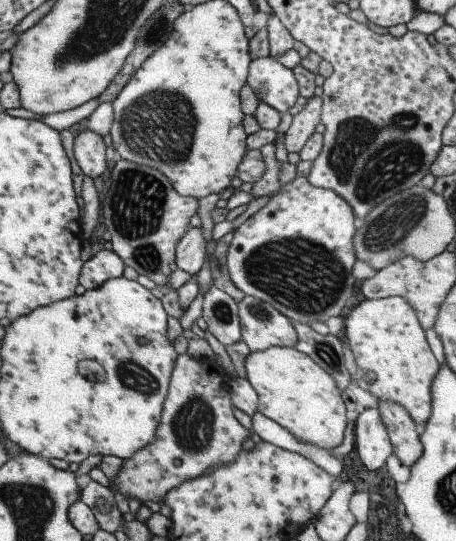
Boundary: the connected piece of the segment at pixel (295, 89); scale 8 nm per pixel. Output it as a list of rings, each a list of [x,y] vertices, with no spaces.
[[[272,56],[251,61],[247,84],[259,102],[268,103],[281,114],[288,112],[299,97],[299,84],[292,69]]]

